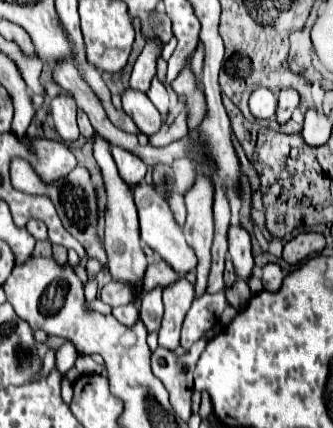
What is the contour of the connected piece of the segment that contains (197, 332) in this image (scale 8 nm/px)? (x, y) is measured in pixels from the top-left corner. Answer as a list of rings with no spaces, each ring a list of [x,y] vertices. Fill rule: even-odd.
[[[221,291],[215,295],[207,293],[197,297],[181,329],[181,347],[191,349],[191,345],[203,337],[203,331],[207,331],[207,327],[213,327],[217,323],[217,317],[223,313],[225,305],[227,305],[227,299]]]

